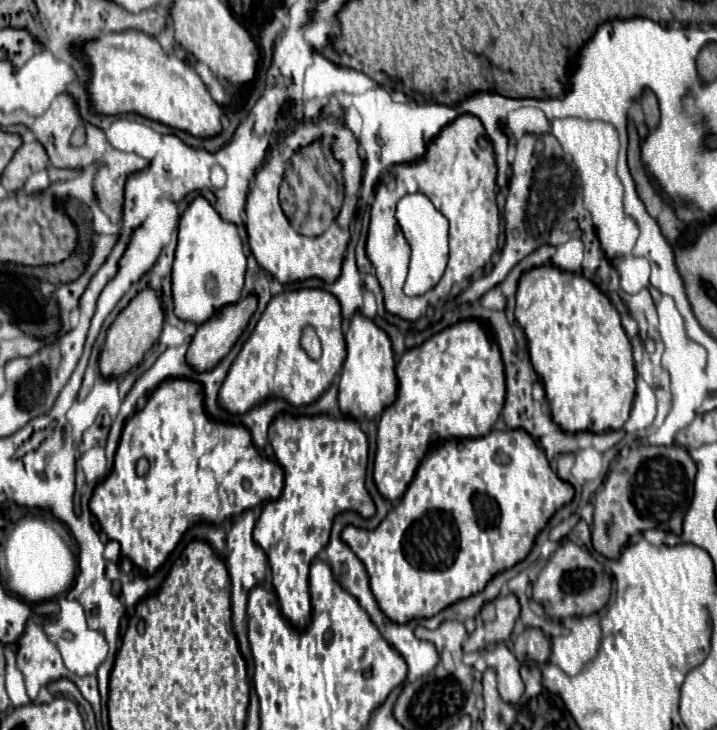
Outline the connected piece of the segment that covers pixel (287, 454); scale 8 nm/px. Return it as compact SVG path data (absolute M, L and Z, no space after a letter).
M278 414L270 424L268 436L286 482L280 498L264 504L254 526L254 540L268 556L282 614L296 628L304 628L312 612L308 568L316 554L328 544L334 516L344 510L356 510L364 518L370 518L376 512L364 484L368 436L354 418L336 418L332 414L296 418L292 414Z

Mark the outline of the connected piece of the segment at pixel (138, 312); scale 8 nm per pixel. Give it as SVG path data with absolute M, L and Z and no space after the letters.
M144 288L130 300L130 304L118 314L118 318L108 328L106 344L100 354L100 372L108 374L108 376L126 374L132 366L136 366L144 358L144 354L160 338L162 324L164 324L164 312L162 312L158 294L154 288Z

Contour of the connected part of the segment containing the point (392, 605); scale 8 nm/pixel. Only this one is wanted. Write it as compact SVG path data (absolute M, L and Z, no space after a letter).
M492 430L482 438L446 440L430 450L422 458L406 494L388 516L374 530L346 526L342 540L364 562L374 598L392 622L430 618L456 600L480 592L490 578L522 562L550 516L572 498L572 484L556 476L526 430Z

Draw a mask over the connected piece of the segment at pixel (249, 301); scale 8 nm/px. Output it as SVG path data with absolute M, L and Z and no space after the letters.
M248 294L246 298L238 300L236 304L222 306L208 322L200 324L198 332L194 334L194 338L190 342L190 348L188 348L188 364L194 366L198 372L204 372L204 370L210 370L212 366L216 366L220 362L220 358L224 358L230 352L230 348L236 344L236 340L240 338L240 334L248 326L256 306L258 306L258 296Z

